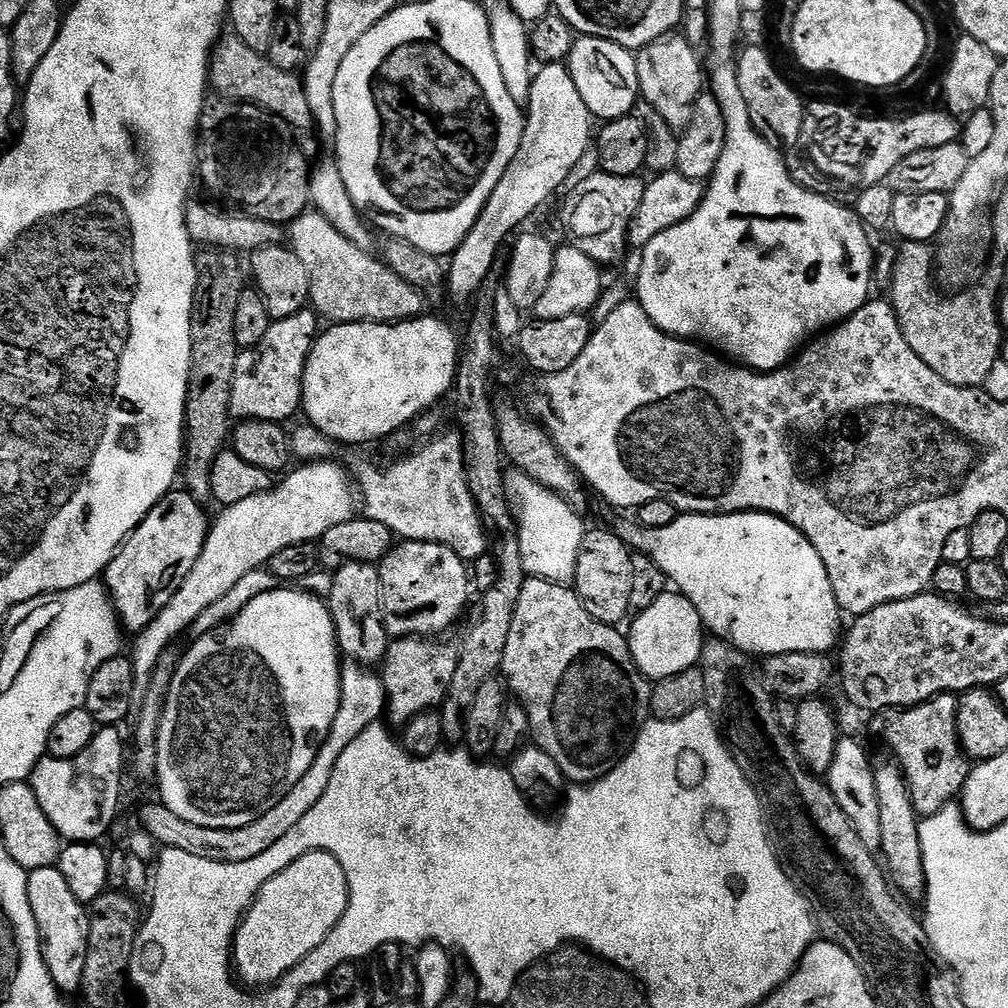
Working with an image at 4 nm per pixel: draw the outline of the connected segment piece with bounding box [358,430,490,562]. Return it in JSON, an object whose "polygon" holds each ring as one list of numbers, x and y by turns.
{"polygon":[[456,430,440,435,433,435,429,444,390,465,385,472,362,469,360,488,358,484,362,512,367,519,382,522,401,541,444,544,465,562,474,562,489,551,490,541,464,477,464,441]]}

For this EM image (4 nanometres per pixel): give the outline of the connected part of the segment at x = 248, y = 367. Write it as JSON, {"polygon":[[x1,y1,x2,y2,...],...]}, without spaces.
{"polygon":[[312,310,273,320,262,342,241,351,234,366,234,382,230,390,230,410,237,421,265,420,279,424,288,422,295,412,301,411,306,362,318,335,316,320,317,313]]}

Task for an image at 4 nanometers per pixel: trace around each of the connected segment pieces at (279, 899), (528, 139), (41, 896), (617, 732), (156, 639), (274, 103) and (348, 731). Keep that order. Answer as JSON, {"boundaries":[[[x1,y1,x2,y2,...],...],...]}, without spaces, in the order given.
{"boundaries":[[[311,851,263,884,233,936,233,967,245,984,268,988,314,951,343,923,349,886,345,870,332,854]],[[567,63,543,65,532,78,518,150,513,152,510,166,504,168,502,178,494,186,494,194,490,194,486,206,480,210,478,222,472,224,470,234,466,234,450,257,446,268,449,297,471,301,479,293,482,278,489,273,498,248,509,243,513,233,524,226,519,224,526,223,571,178,572,171,590,152,594,144,592,124,592,112,578,92]],[[59,867,34,868,28,872,26,894,30,898,30,910,38,926,42,958,61,993,79,993,84,987,86,970,86,946,88,945,88,908,70,891]],[[528,578,522,594,518,594,510,638,506,638,502,676,507,691,516,695,515,703,522,705,530,718,535,747,546,750,558,762,565,781,576,786,590,785,614,771,634,746,637,732,650,719,653,685,638,670,628,637,620,631,589,614,567,583]],[[304,462,293,467,283,477,284,481,277,483,269,492,254,494,254,498,246,498,237,504,229,504,223,509,220,517,211,521,208,537,202,546,202,554,194,562,194,570,186,574,186,582,178,586,178,594,166,602,166,606,135,637,136,645,130,651,130,659,136,675,137,693,143,694,146,686,150,686,152,671,158,666,164,652,173,647,172,643,199,618,203,612,208,612,219,600,224,600,255,568,263,569,268,560,278,550,286,550,286,546,298,546,318,542,326,534,326,530,334,530,342,522,353,519,358,512,358,500,354,495,354,488,348,485,348,476,332,462]],[[224,34,216,41,210,57,210,88,216,91,213,93,217,97,229,102,254,104,282,118,292,127,300,151,309,158,315,157,318,141,316,119,310,110,310,102,306,102,301,77,295,71,279,69,265,53,250,50,250,46,235,34]],[[351,662,345,663,340,669,340,705,338,714,334,714,334,722,330,726,330,734,322,742,314,762,310,762,310,770,298,778,294,790,274,806,274,810,266,810,262,818,250,822,250,826,237,828,211,828,210,826,194,826,194,822,186,822,186,818,178,818,174,810,170,810,162,802,148,804,140,812,140,824,147,835,156,839,161,849,173,848,182,850,185,854,195,854,197,858,207,858,209,862,250,862,250,858,258,858,265,850,270,850,274,842,288,833,293,826,302,822,302,817,309,810,314,810,314,805,322,794,326,794,326,786,330,786,330,778,334,778,334,766,338,766,338,758,342,758,342,750,362,734,362,730,377,723,386,712,386,697,384,694,384,681,375,671]]]}

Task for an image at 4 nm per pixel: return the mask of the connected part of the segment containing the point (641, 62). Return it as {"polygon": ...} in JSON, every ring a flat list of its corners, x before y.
{"polygon":[[669,34,635,53,639,95,669,124,676,134,690,126,694,106,706,88,706,68,700,65,697,49,680,34]]}

